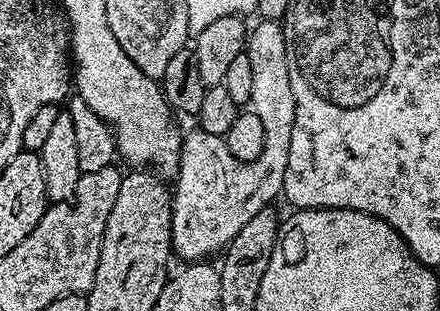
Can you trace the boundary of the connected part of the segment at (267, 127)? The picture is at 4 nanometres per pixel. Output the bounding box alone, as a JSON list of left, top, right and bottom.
[170,20,296,263]

